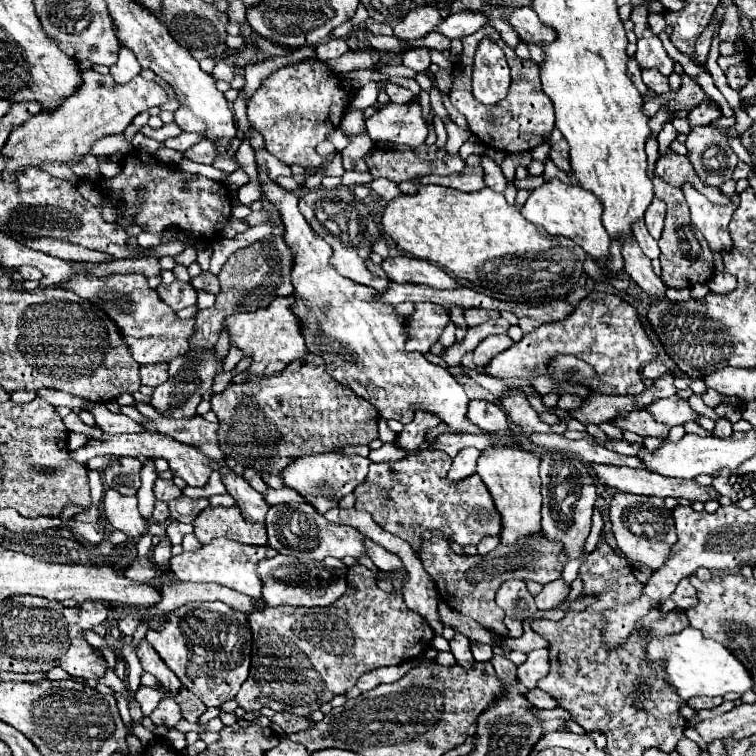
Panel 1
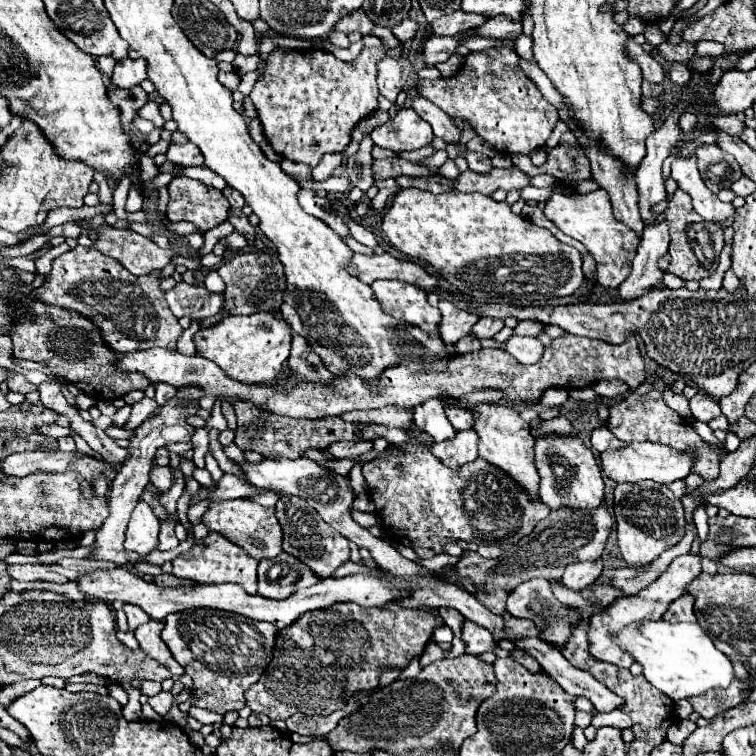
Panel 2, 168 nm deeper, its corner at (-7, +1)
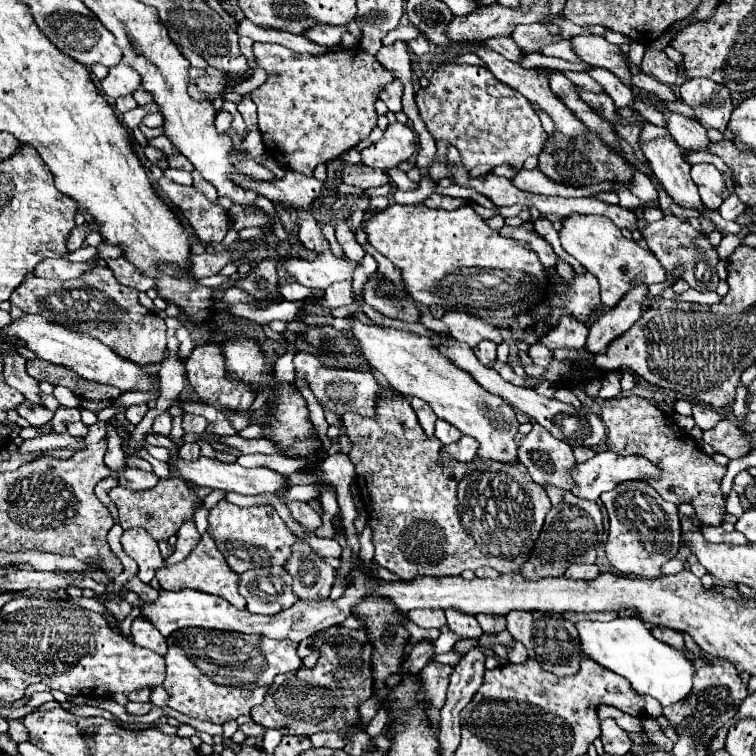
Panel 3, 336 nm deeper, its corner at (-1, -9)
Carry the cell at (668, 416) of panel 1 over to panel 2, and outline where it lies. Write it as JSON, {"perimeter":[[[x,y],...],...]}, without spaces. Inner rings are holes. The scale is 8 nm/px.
{"perimeter":[[[697,392],[689,400],[689,408],[691,408],[693,418],[699,422],[709,422],[709,420],[721,416],[721,408],[719,408],[717,400],[713,400],[711,396],[705,396],[703,392]]]}

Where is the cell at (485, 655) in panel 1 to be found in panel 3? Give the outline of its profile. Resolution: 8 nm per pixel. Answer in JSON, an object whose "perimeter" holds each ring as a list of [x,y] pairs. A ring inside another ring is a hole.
{"perimeter":[[[447,608],[445,618],[447,618],[449,630],[461,634],[463,638],[479,638],[483,634],[479,622],[471,614],[465,614],[465,612],[455,610],[455,608]]]}

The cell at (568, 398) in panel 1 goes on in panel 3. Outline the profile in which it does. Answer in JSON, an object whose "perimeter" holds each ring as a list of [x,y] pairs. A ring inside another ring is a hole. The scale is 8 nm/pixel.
{"perimeter":[[[411,398],[411,406],[413,406],[413,410],[415,410],[417,418],[419,418],[419,424],[421,424],[421,428],[425,430],[425,434],[431,436],[431,434],[433,434],[435,420],[437,420],[435,412],[431,410],[431,406],[429,406],[427,402],[423,402],[423,400],[419,400],[419,398]]]}

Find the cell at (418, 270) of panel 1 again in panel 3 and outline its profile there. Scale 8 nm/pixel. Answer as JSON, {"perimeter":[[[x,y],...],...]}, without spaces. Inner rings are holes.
{"perimeter":[[[325,252],[317,256],[315,260],[289,256],[283,262],[283,268],[295,282],[307,288],[323,288],[323,290],[329,288],[333,282],[351,280],[355,266],[357,262],[347,260],[347,258],[335,258],[331,252]]]}

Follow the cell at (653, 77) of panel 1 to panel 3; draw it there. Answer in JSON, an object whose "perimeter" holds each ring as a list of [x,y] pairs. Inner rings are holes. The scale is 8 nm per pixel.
{"perimeter":[[[575,36],[571,40],[571,48],[587,64],[611,70],[615,76],[621,78],[623,84],[629,86],[633,74],[629,72],[619,46],[609,44],[603,36]]]}

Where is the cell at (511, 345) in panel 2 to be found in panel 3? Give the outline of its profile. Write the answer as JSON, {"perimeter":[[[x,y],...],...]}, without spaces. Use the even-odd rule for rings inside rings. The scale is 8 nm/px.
{"perimeter":[[[533,344],[531,348],[529,348],[529,356],[533,358],[533,362],[537,364],[537,366],[547,366],[551,360],[553,360],[553,350],[549,350],[547,346],[543,346],[543,344]]]}

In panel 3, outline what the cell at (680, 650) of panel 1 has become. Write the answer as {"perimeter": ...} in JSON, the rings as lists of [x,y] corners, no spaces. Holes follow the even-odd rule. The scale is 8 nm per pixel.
{"perimeter":[[[617,616],[611,622],[597,620],[579,620],[575,624],[581,640],[581,650],[587,658],[605,666],[607,670],[627,678],[639,694],[653,696],[661,706],[675,704],[689,696],[693,682],[693,664],[683,650],[673,650],[671,646],[653,638],[645,628],[641,618],[635,616]]]}

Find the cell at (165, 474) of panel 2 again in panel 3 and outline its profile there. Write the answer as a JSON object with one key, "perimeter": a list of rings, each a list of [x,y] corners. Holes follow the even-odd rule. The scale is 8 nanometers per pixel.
{"perimeter":[[[123,468],[117,472],[119,484],[127,486],[131,490],[147,490],[151,486],[157,486],[159,478],[153,472],[143,472],[143,470],[135,470],[135,468]]]}

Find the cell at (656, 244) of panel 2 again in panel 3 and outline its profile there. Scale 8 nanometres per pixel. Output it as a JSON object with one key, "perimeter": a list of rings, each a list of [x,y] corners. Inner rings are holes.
{"perimeter":[[[639,284],[633,290],[629,290],[627,298],[619,302],[619,306],[603,312],[595,318],[595,322],[589,326],[589,338],[585,344],[585,350],[591,354],[605,354],[607,346],[625,334],[641,316],[641,302],[647,296],[647,286]]]}

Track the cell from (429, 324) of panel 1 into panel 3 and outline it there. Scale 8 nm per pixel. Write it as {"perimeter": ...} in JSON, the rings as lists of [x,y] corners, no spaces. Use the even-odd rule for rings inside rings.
{"perimeter":[[[447,312],[441,320],[449,326],[451,336],[455,340],[465,342],[471,348],[475,348],[483,340],[491,340],[495,344],[503,342],[501,332],[499,332],[497,326],[493,326],[493,324],[481,320],[481,318],[475,318],[471,314],[465,314],[465,312]]]}

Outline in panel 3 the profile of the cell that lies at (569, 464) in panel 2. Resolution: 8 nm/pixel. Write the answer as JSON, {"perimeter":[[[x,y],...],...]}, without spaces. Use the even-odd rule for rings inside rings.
{"perimeter":[[[533,422],[533,430],[521,440],[517,452],[519,462],[527,466],[527,472],[537,484],[553,484],[565,490],[567,486],[571,486],[567,470],[577,464],[573,458],[573,450],[567,442],[557,440],[541,424]]]}

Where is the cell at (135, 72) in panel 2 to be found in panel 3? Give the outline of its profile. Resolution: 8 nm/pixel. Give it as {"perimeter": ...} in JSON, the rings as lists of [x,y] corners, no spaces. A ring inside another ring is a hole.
{"perimeter":[[[121,62],[109,70],[107,78],[101,80],[101,86],[109,98],[121,98],[121,96],[133,94],[141,86],[141,78],[131,66]]]}

